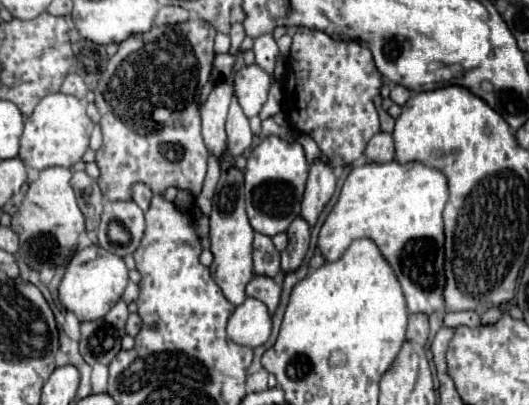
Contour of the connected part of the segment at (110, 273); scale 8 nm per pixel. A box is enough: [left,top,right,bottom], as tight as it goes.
[59,245,129,321]

